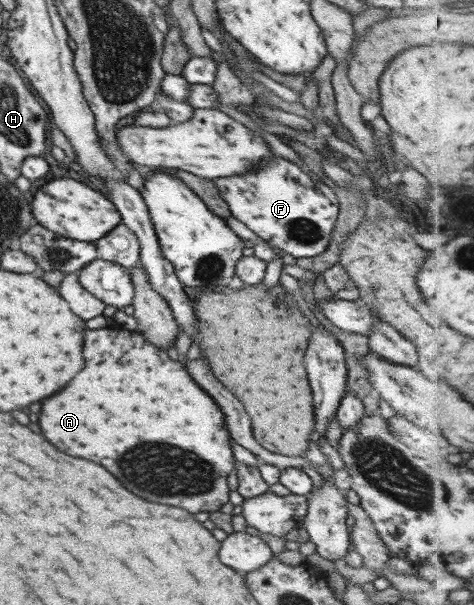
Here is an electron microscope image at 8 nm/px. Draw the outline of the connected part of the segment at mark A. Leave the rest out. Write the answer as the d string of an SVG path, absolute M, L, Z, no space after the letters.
M123 327L87 331L83 349L83 371L77 373L59 395L43 401L39 415L43 437L71 457L89 459L103 465L131 493L147 501L181 507L191 514L218 511L229 502L227 476L235 470L236 463L231 449L232 440L223 427L221 411L217 405L213 405L213 399L189 377L189 373L177 361L173 361L166 350L145 341L141 333Z

